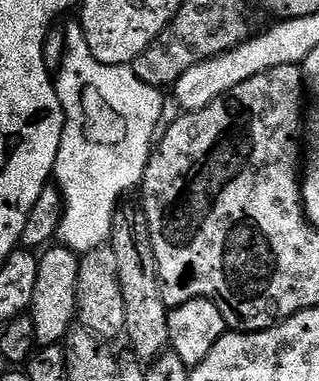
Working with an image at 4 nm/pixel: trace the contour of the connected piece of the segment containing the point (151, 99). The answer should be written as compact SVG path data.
M81 21L65 23L64 29L66 51L63 54L62 66L56 71L56 85L66 119L60 140L60 152L54 165L53 181L62 194L64 207L58 238L61 245L81 256L109 243L114 211L118 209L125 199L122 197L129 190L137 191L142 185L142 177L146 165L150 163L152 147L159 133L158 121L162 118L163 91L159 87L144 84L130 66L100 64L100 60L96 60L88 48Z

